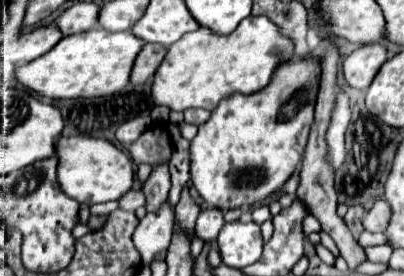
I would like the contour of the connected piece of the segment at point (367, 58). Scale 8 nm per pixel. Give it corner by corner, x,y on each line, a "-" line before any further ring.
366,44
346,56
342,70
344,78
352,88
366,90
380,66
386,62
386,48
382,44

